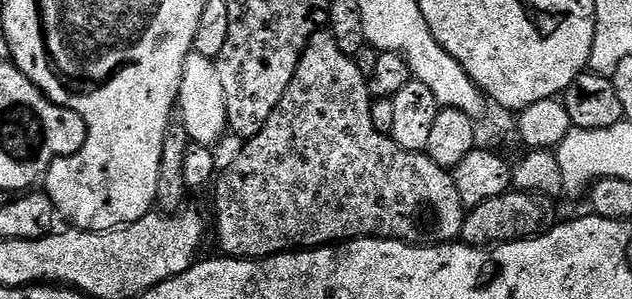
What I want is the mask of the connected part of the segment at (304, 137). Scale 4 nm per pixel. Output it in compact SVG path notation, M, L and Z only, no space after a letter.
M322 28L316 34L311 36L311 40L307 44L307 48L303 52L303 56L299 60L299 64L295 68L295 76L291 76L291 84L287 84L287 92L283 92L283 100L275 108L275 112L271 112L271 116L267 120L267 124L263 124L263 132L259 132L255 137L248 139L244 143L245 146L241 150L241 154L237 154L233 158L233 163L229 167L224 167L223 173L216 179L215 191L217 190L217 242L221 245L220 253L231 258L244 258L246 260L260 260L262 258L272 258L274 254L287 254L295 250L308 250L319 246L332 246L350 241L355 238L390 238L391 240L399 240L406 242L412 246L444 246L447 242L456 242L460 239L461 229L465 223L465 215L467 207L463 204L463 200L459 200L459 188L455 188L455 180L452 173L445 170L439 164L435 164L435 160L431 160L428 154L419 150L408 150L407 148L399 148L399 144L393 142L390 135L383 132L375 132L375 124L371 124L371 108L373 102L369 92L369 83L367 81L366 71L357 67L358 63L352 58L348 58L339 48L339 44L335 44L335 36L329 34L328 29Z

